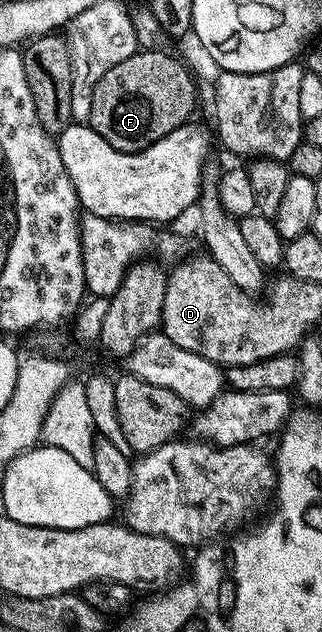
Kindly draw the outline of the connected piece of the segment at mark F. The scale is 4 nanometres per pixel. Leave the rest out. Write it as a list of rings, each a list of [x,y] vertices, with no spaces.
[[[137,49],[122,64],[114,64],[98,80],[88,122],[108,143],[119,150],[144,150],[162,140],[174,128],[193,117],[196,82],[192,74],[167,49]]]

